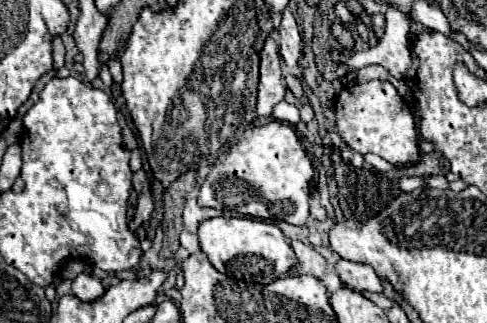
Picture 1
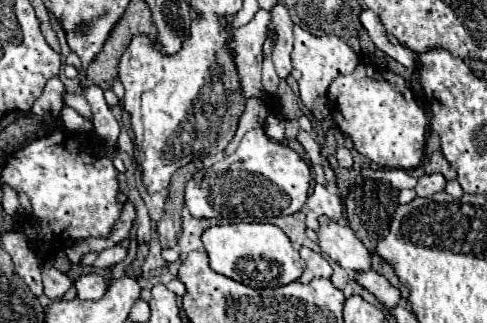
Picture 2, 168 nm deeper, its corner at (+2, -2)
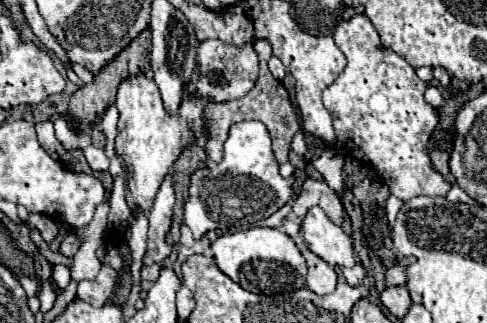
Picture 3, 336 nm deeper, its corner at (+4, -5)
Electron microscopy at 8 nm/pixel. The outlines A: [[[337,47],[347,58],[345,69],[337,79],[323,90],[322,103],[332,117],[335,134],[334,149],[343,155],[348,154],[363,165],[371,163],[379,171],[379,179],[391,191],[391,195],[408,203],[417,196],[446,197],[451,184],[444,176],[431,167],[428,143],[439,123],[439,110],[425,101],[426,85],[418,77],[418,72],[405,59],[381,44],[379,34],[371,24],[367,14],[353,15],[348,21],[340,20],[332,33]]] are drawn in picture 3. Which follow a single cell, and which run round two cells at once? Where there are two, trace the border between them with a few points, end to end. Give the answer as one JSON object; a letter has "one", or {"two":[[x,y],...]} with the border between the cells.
{"A":"one"}

